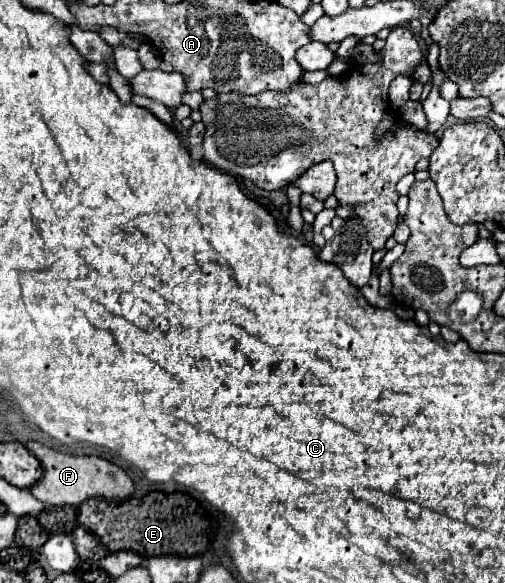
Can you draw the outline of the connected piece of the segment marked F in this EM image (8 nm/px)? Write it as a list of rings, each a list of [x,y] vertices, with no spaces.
[[[27,442],[25,444],[27,450],[41,462],[45,474],[41,478],[41,482],[37,482],[31,488],[31,494],[51,506],[65,506],[65,504],[81,504],[87,498],[93,496],[101,496],[105,500],[127,500],[129,496],[135,494],[135,486],[133,480],[123,472],[123,468],[115,466],[109,460],[97,458],[97,456],[69,456],[69,454],[61,454],[57,450],[51,450],[43,444],[37,442]]]

